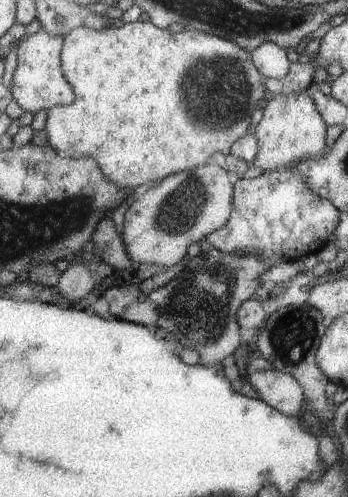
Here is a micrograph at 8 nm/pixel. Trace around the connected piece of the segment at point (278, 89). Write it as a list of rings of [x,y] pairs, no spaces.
[[[292,62],[288,71],[278,79],[264,78],[264,87],[275,95],[290,95],[306,92],[313,86],[316,66],[311,62]]]

